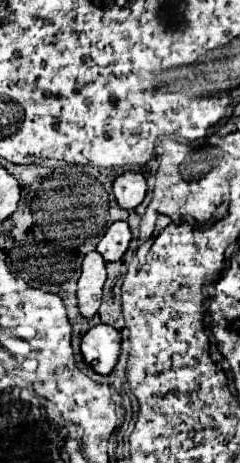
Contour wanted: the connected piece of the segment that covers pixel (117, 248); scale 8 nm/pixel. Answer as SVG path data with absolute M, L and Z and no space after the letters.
M113 222L107 228L101 242L97 244L97 252L105 258L105 262L119 260L125 254L129 240L131 240L131 230L129 230L127 222Z

